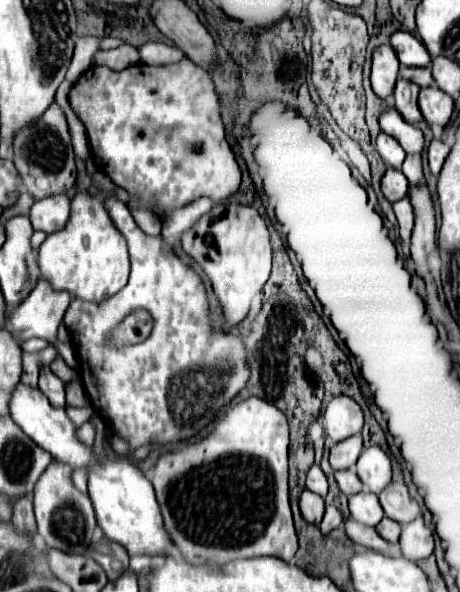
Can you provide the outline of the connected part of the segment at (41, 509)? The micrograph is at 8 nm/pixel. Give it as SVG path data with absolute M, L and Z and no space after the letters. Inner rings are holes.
M52 461L46 467L46 471L42 473L42 477L34 487L34 511L36 511L38 533L42 535L48 547L84 555L96 529L96 517L88 493L82 493L74 487L72 471L74 469L62 461Z

